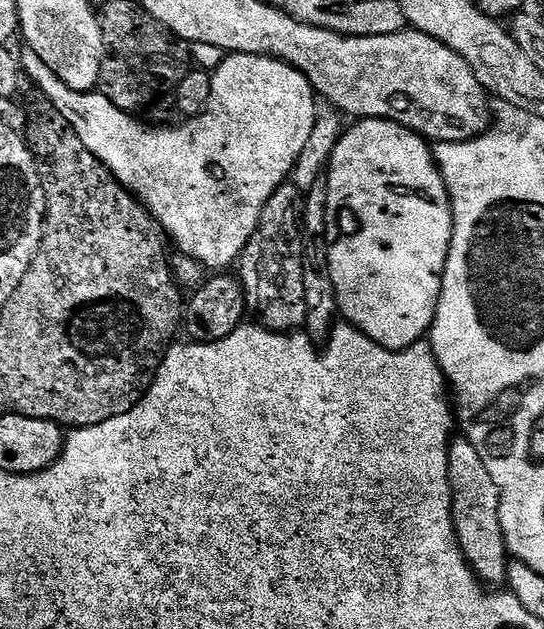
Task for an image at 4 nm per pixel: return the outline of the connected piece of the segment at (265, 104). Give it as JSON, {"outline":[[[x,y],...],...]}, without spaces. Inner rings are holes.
{"outline":[[[31,50],[21,51],[19,58],[23,75],[27,79],[29,76],[36,83],[36,88],[40,91],[39,95],[52,104],[54,110],[58,110],[58,114],[62,114],[62,118],[66,118],[66,122],[72,127],[74,134],[78,134],[78,138],[82,138],[82,146],[86,146],[86,150],[90,150],[90,154],[94,154],[107,166],[110,174],[123,188],[127,188],[133,196],[139,199],[153,220],[160,225],[165,237],[171,243],[173,240],[181,253],[196,259],[208,270],[228,270],[231,269],[228,268],[231,264],[233,267],[239,261],[240,255],[244,253],[244,247],[250,242],[250,238],[262,218],[262,210],[266,206],[270,194],[274,194],[274,190],[278,190],[278,186],[291,177],[292,170],[295,168],[306,142],[310,142],[310,130],[314,130],[318,100],[313,93],[312,83],[297,68],[290,66],[284,60],[275,60],[273,56],[255,56],[241,52],[225,55],[221,64],[211,73],[212,93],[208,108],[199,116],[193,116],[180,122],[184,124],[178,125],[177,128],[147,128],[143,124],[143,119],[131,116],[129,112],[118,110],[118,106],[114,106],[114,102],[110,102],[110,98],[106,98],[104,93],[99,90],[90,92],[70,90],[70,86],[66,86],[66,82],[62,82],[62,78],[58,78],[58,74],[54,74],[54,70],[50,70],[50,66],[46,66],[46,62],[42,62],[42,58],[38,58],[38,54],[34,54]]]}

